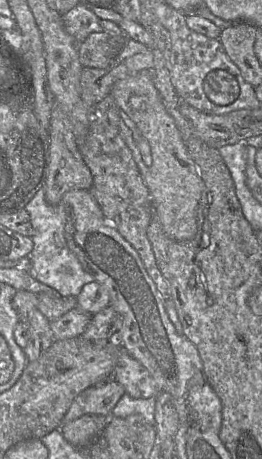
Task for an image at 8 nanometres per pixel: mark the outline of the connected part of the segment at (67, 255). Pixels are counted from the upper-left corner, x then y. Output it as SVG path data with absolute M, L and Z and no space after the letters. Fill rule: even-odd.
M45 184L25 206L34 229L33 249L29 255L29 274L42 284L49 286L62 296L77 297L82 288L94 281L80 264L76 255L70 250L65 239L66 214L62 203L50 205L45 199Z

